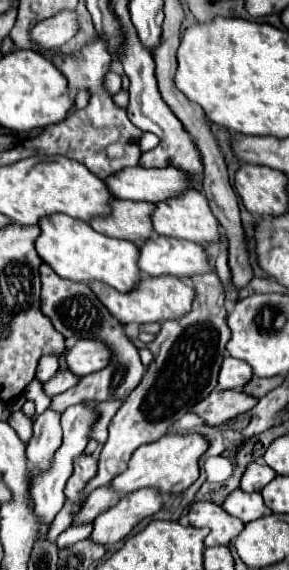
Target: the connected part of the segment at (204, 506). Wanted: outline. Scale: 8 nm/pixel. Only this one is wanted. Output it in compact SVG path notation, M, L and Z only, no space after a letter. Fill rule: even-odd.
M197 501L189 509L189 521L193 527L209 527L209 535L205 539L207 547L229 545L245 527L237 517L227 515L219 505L211 501Z

